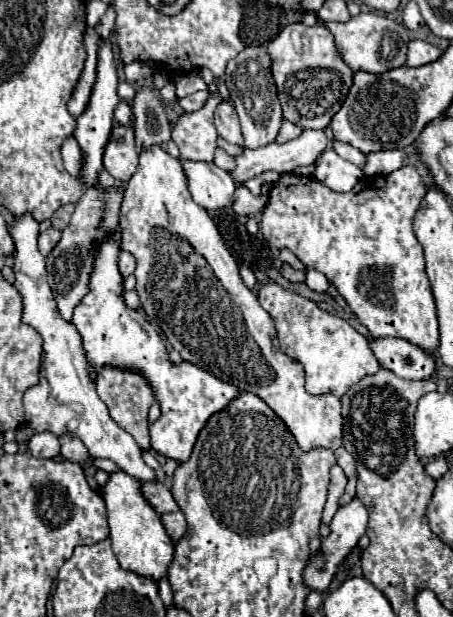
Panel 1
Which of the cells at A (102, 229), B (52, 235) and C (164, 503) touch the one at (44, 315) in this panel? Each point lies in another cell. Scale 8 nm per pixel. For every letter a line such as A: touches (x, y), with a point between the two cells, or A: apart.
A: touches (53, 294)
B: touches (38, 247)
C: touches (150, 481)

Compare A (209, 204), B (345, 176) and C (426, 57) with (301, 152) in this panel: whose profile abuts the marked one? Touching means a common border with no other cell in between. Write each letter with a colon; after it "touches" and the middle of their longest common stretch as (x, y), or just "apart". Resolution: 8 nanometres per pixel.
A: touches (232, 178)
B: touches (321, 155)
C: apart

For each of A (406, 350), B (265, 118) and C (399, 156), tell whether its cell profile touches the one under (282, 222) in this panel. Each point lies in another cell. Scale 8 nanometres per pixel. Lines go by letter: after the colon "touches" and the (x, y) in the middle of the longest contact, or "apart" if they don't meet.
A: touches (409, 341)
B: apart
C: touches (385, 175)

